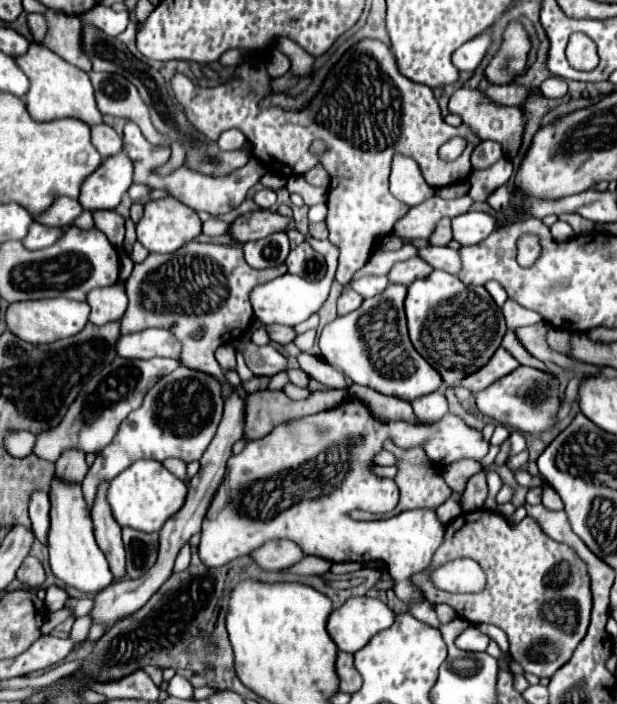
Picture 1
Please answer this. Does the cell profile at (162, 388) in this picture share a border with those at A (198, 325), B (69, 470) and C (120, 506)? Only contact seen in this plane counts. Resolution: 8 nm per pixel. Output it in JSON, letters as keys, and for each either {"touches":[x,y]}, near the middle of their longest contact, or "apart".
{"A":{"touches":[206,372]},"B":{"touches":[84,475]},"C":{"touches":[132,463]}}

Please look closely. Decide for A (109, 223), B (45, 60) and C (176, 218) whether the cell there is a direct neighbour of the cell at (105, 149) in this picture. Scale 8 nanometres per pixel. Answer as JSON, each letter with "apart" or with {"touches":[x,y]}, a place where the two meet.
{"A":"apart","B":{"touches":[97,124]},"C":"apart"}

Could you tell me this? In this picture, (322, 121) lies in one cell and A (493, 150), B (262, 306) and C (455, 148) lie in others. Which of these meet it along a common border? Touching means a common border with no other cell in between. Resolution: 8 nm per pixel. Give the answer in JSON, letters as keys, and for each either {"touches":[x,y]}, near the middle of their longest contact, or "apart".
{"A":{"touches":[471,152]},"B":{"touches":[338,256]},"C":{"touches":[449,140]}}

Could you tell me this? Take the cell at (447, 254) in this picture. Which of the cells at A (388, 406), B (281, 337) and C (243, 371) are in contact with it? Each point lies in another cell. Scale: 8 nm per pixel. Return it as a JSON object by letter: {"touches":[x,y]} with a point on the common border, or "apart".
{"A":"apart","B":"apart","C":"apart"}

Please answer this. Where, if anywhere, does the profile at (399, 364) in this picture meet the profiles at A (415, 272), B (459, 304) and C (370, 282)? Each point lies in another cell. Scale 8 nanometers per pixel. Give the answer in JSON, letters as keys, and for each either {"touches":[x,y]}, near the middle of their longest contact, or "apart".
{"A":{"touches":[398,283]},"B":{"touches":[412,343]},"C":{"touches":[378,293]}}

